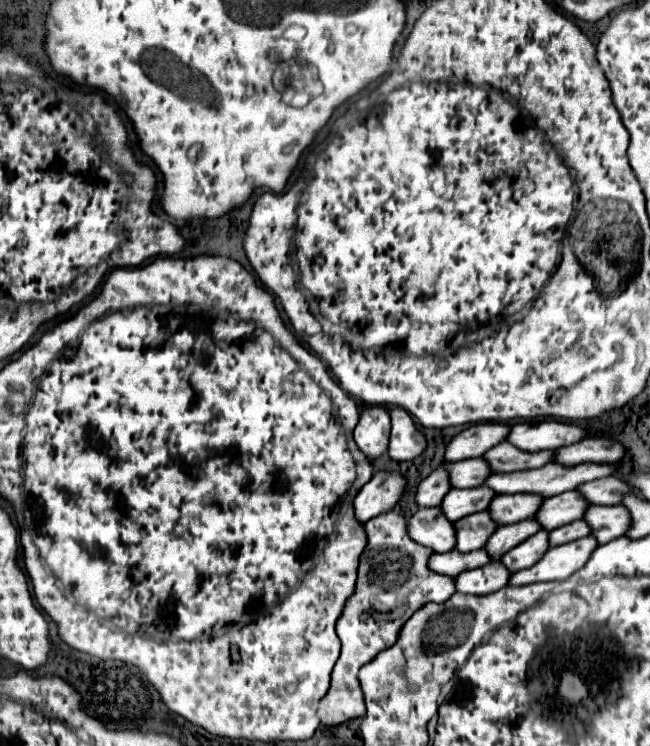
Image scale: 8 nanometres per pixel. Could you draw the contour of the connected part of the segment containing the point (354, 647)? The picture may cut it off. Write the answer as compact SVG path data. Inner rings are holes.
M380 514L366 522L366 532L368 546L360 556L356 592L346 602L344 614L336 624L338 638L342 640L342 654L332 672L332 686L328 694L320 700L318 708L320 722L328 728L336 728L348 720L366 716L358 670L374 660L378 652L394 646L402 624L406 624L406 620L416 610L420 610L428 602L442 604L456 592L452 576L438 576L436 572L430 572L428 560L434 552L410 540L406 532L406 518L402 514Z

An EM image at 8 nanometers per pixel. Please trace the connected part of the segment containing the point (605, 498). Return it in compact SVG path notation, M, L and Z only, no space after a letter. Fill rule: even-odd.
M620 476L600 478L586 482L578 486L578 492L590 502L590 504L620 504L622 496L630 492L630 484L626 484Z

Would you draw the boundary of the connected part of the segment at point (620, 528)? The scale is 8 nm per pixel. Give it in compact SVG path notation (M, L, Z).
M590 506L584 520L590 524L592 534L600 544L606 544L626 534L630 528L630 512L620 506Z

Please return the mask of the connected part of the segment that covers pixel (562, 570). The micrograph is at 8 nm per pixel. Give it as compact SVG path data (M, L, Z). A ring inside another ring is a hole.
M594 536L578 538L574 542L550 548L540 562L534 566L514 572L510 578L510 584L522 586L532 582L546 582L546 580L566 580L576 570L580 570L586 560L592 556L592 550L598 546Z

